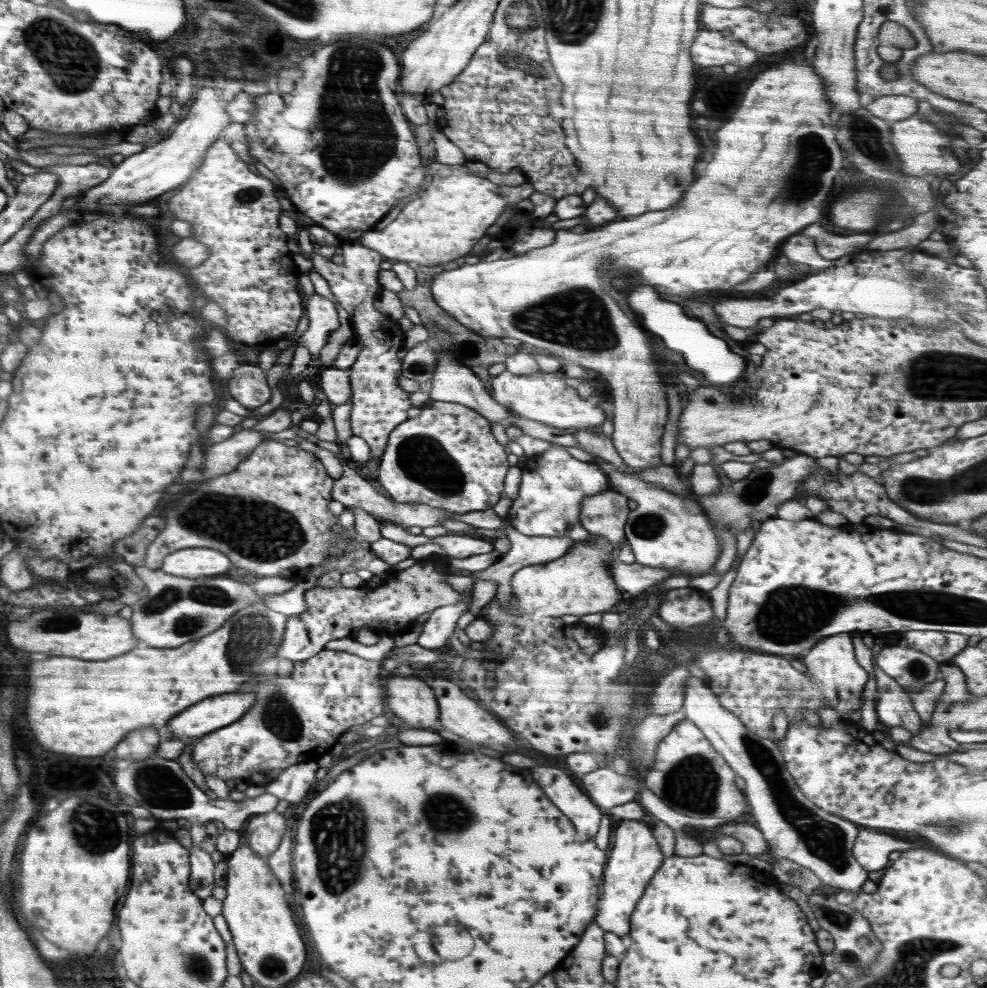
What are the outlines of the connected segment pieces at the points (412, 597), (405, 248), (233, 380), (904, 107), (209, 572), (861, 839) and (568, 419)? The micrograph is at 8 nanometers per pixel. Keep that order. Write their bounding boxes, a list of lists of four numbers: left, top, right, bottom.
[[273,556,461,662],[359,166,535,266],[228,362,271,409],[866,95,918,125],[159,547,234,578],[853,828,914,872],[487,371,606,429]]

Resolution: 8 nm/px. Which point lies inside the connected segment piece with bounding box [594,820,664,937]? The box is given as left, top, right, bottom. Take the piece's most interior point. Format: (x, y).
(635, 858)

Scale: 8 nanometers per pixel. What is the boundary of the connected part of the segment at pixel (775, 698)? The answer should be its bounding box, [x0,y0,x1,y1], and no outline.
[694,634,869,738]

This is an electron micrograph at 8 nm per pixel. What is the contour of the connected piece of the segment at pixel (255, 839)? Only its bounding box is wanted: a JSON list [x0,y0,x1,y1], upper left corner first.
[241,811,287,857]

